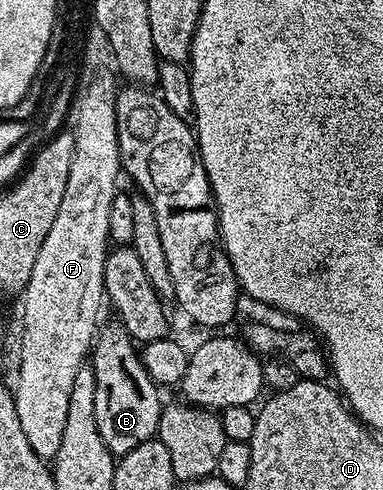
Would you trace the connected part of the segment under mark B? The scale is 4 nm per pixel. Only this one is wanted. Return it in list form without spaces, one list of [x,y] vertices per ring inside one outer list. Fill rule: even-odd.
[[[111,322],[97,333],[89,357],[89,367],[94,370],[96,378],[96,430],[100,438],[104,438],[104,446],[108,446],[110,455],[117,458],[128,454],[128,450],[136,450],[140,442],[148,442],[158,435],[158,423],[164,407],[164,400],[158,397],[159,385],[148,374],[140,355],[139,345],[128,334],[124,325]]]

